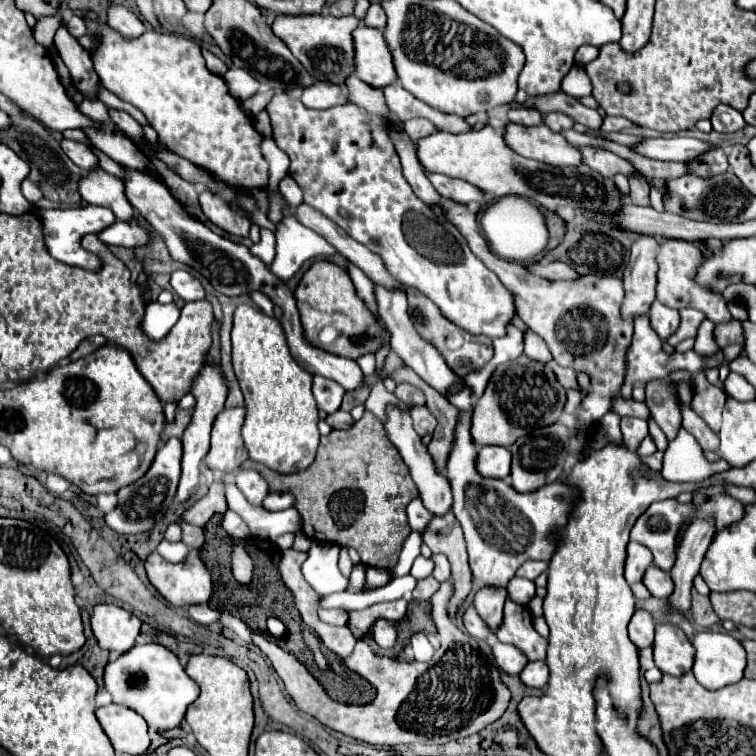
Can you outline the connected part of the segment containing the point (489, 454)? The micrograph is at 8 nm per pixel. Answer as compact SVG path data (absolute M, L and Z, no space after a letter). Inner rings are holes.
M482 446L476 456L476 470L484 478L504 480L510 474L510 450L504 446Z

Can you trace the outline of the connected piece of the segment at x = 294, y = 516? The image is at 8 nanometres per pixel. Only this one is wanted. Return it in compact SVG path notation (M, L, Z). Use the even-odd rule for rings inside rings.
M226 484L226 500L228 508L234 510L238 516L244 518L248 524L252 536L264 538L264 540L276 540L280 534L286 532L298 532L302 522L298 510L282 510L282 512L268 512L262 506L252 506L246 502L242 492L234 484Z

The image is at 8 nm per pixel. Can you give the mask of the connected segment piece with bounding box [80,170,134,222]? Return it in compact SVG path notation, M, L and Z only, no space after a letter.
M92 170L80 180L80 196L88 204L110 208L118 220L134 220L134 208L126 202L124 182L104 170Z

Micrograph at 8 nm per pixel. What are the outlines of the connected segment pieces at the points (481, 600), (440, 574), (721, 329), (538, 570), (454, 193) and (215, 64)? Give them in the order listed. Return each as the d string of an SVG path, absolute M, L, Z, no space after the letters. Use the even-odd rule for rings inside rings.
M480 588L474 596L474 608L478 616L486 622L486 626L492 630L492 634L498 632L498 626L504 620L502 606L506 600L506 590L492 590L492 588Z
M434 554L432 556L432 562L434 562L434 572L432 576L438 580L438 582L446 582L450 578L450 562L444 554Z
M730 320L722 326L716 326L714 328L714 338L716 338L716 344L720 348L726 348L730 344L740 344L744 346L744 328L742 328L742 322L740 320Z
M524 562L524 564L518 568L516 576L522 576L522 578L528 578L528 580L534 580L534 578L540 576L542 572L546 572L546 568L548 568L548 562Z
M426 172L426 176L442 198L454 198L454 202L462 202L462 204L484 200L484 192L476 190L476 186L472 186L464 180L448 178L448 176L442 176L442 174L430 174L430 172Z
M202 50L202 54L204 54L204 60L206 60L206 66L208 66L208 70L210 72L214 72L214 74L218 74L218 76L222 76L226 70L228 70L228 66L218 58L218 56L214 56L212 52L208 52L208 50Z

